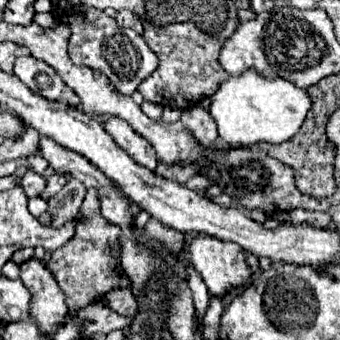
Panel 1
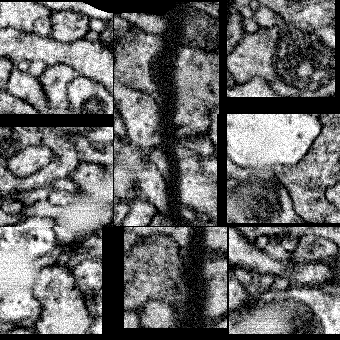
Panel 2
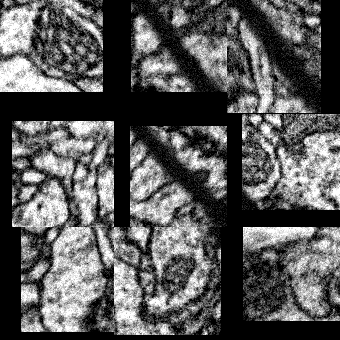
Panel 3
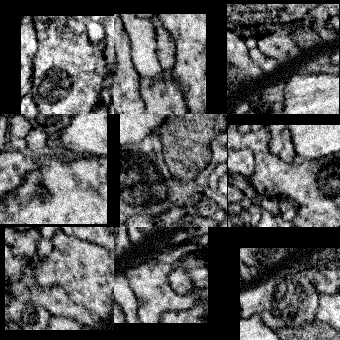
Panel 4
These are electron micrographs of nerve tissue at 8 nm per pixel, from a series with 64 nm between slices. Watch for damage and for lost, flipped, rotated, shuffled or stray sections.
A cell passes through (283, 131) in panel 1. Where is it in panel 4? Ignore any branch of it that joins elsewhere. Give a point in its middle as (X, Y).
(325, 109)

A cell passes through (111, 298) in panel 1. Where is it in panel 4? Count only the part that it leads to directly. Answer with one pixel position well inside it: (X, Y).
(28, 110)

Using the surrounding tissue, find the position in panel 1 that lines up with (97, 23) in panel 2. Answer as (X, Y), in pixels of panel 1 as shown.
(37, 2)

